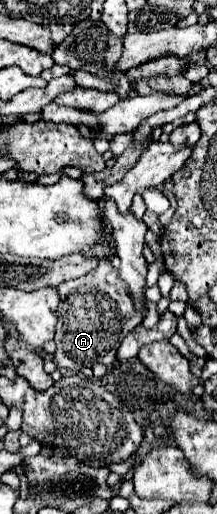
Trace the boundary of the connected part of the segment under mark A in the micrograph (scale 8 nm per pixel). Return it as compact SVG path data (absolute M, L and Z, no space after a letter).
M101 261L97 271L65 281L57 287L57 291L61 295L61 303L55 329L55 363L69 371L79 371L95 363L111 365L127 331L135 329L143 321L143 315L135 315L135 307L127 295L127 287L123 287L119 279L119 271L113 269L109 261Z

